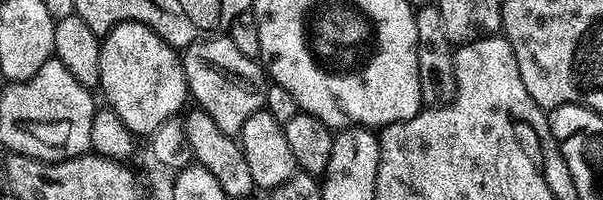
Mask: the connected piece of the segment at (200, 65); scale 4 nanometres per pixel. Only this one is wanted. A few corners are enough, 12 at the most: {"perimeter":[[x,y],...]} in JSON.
{"perimeter":[[222,33],[180,58],[189,98],[225,135],[266,105],[268,75]]}

